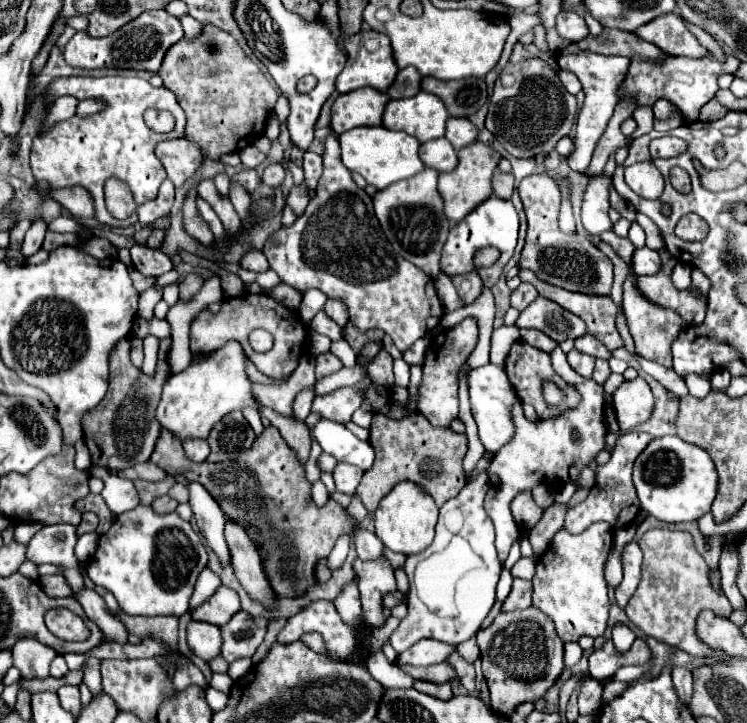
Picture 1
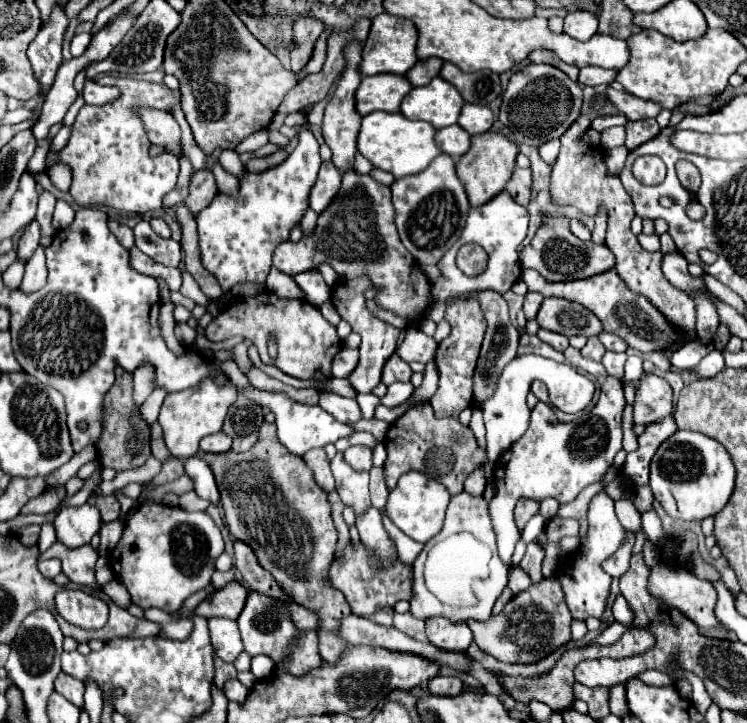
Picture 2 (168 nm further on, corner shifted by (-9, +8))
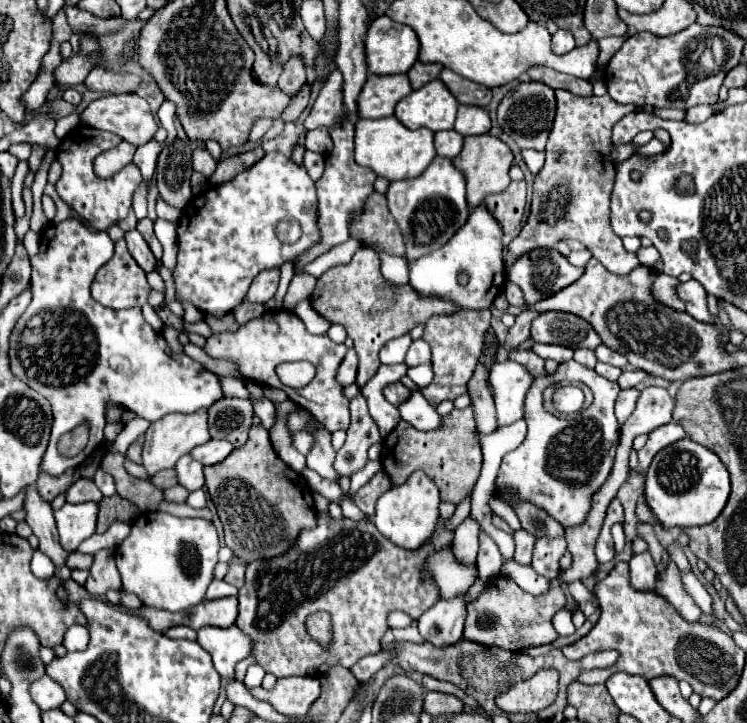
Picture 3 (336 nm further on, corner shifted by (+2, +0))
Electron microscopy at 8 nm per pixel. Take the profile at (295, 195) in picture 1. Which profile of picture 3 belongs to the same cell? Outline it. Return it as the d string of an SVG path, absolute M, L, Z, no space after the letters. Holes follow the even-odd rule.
M300 274L300 276L294 276L290 286L288 286L288 292L286 292L286 298L284 298L284 310L292 312L294 306L302 300L308 300L310 294L312 294L312 288L314 288L316 280L314 276L308 276L308 274Z

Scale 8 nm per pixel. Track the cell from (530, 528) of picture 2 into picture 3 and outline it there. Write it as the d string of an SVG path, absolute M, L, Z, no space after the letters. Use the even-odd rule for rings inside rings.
M492 497L490 499L489 506L492 510L492 513L500 516L506 522L508 522L509 526L511 526L514 531L522 528L516 513L508 504L502 502L498 498Z

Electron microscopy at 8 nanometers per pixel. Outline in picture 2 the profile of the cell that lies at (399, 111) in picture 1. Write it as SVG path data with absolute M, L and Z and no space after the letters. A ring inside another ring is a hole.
M437 76L427 86L413 88L403 98L401 114L409 120L425 120L439 130L457 122L463 104L461 94Z

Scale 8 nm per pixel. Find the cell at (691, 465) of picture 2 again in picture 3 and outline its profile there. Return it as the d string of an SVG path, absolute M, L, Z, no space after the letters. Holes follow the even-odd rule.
M684 438L662 448L646 472L646 504L668 530L672 526L704 526L714 522L726 506L730 494L730 474L722 460L706 446Z

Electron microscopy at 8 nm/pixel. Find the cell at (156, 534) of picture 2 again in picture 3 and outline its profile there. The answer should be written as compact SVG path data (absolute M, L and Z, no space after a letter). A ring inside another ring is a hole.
M148 512L136 518L130 536L116 548L114 558L126 592L134 592L146 606L178 612L204 602L206 590L214 580L218 550L220 538L212 522Z

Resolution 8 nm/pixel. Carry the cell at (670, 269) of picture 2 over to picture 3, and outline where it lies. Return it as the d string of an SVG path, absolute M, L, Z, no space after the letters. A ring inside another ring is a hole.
M688 280L684 284L678 286L678 296L686 302L686 312L700 320L700 322L714 322L714 316L708 310L706 304L706 290L702 288L700 282L696 280Z

